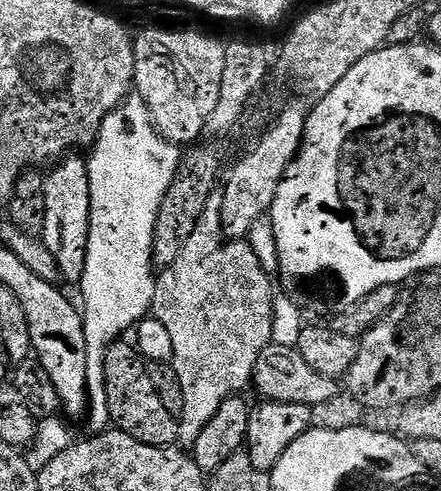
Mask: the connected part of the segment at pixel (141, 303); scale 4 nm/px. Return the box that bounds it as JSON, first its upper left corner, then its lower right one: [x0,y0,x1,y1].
[78,96,182,432]

